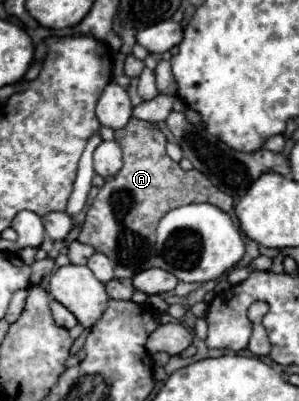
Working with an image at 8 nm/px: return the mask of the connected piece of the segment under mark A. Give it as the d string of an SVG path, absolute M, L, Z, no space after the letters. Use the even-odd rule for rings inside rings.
M131 118L115 132L113 140L121 146L123 168L99 188L77 240L105 254L115 264L115 278L123 280L153 266L155 228L165 212L191 202L209 202L229 212L233 208L233 198L221 192L199 170L181 170L181 166L167 156L167 140L153 122Z

